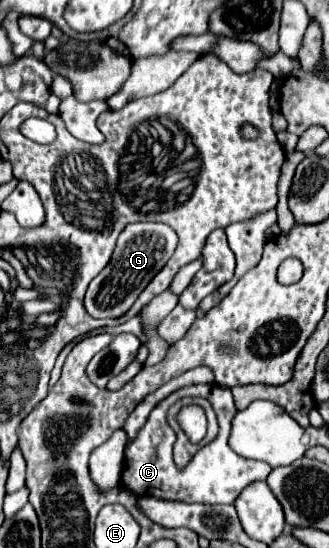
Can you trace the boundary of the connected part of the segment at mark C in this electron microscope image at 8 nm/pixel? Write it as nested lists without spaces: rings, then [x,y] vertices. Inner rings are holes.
[[[203,384],[203,386],[187,386],[171,396],[167,396],[163,402],[159,402],[153,412],[149,414],[145,426],[139,430],[135,440],[125,448],[125,468],[121,470],[121,488],[129,490],[137,496],[153,496],[157,500],[169,500],[169,502],[201,502],[201,504],[233,504],[239,492],[255,482],[265,480],[271,472],[271,466],[257,460],[245,460],[237,456],[229,444],[229,430],[231,420],[235,416],[237,408],[231,398],[231,390],[223,388],[219,384]],[[181,396],[209,396],[209,402],[215,408],[217,420],[219,420],[219,434],[213,442],[199,448],[199,452],[191,458],[191,462],[185,468],[177,468],[173,462],[173,442],[175,432],[169,428],[165,414],[169,406],[179,400]]]

